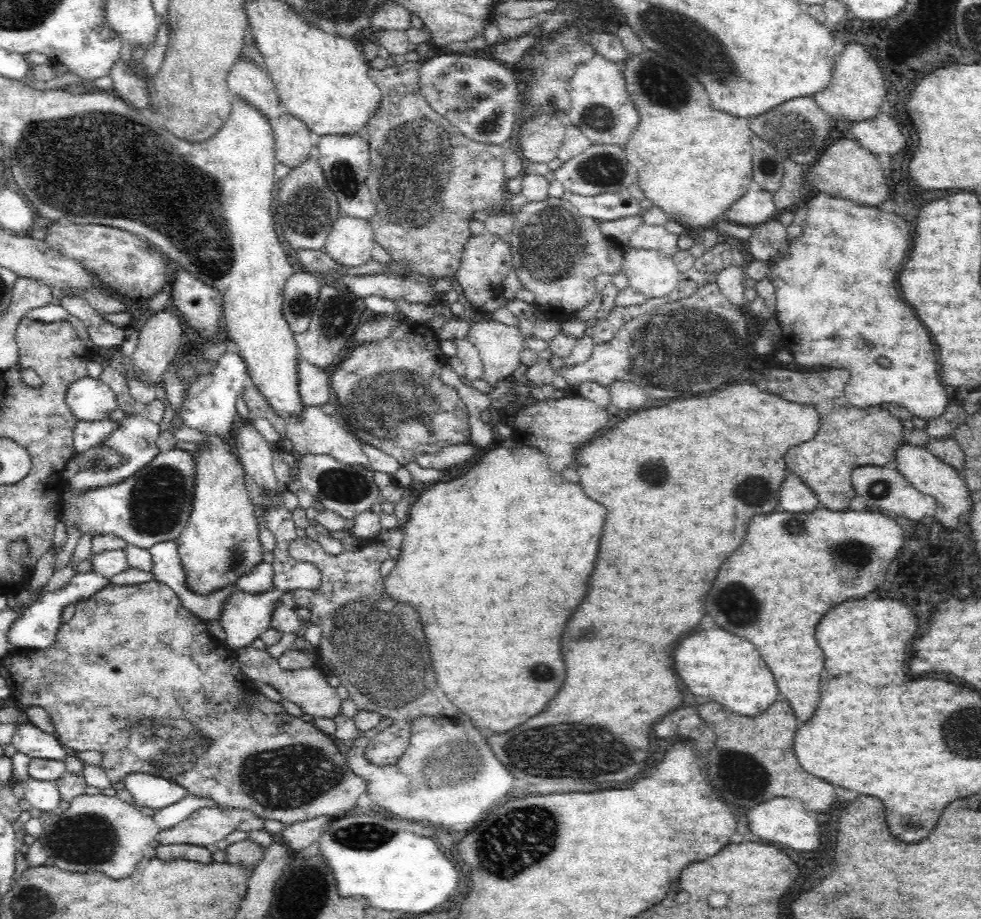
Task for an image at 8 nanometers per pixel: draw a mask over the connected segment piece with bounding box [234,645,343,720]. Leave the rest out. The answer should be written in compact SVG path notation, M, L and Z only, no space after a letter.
M252 645L234 650L236 659L240 662L240 668L246 673L251 681L264 682L274 687L282 698L293 702L306 716L328 718L332 720L341 714L343 700L339 697L337 690L326 683L324 675L315 668L304 668L304 670L286 671L282 670L277 660L270 658L265 650L253 648Z

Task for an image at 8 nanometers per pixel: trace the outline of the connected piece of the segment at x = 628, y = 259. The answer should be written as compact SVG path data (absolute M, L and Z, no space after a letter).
M626 250L623 268L629 286L646 299L668 298L672 292L679 290L680 272L671 259L662 258L656 251Z

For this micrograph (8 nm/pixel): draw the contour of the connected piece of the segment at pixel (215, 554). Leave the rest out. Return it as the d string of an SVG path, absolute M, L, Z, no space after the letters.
M217 436L210 437L209 441L202 443L202 450L194 453L198 457L198 484L192 508L192 514L182 534L176 538L178 551L182 559L188 583L196 591L202 593L224 586L229 582L236 582L242 573L254 568L262 562L264 549L260 544L254 507L248 498L244 485L244 470L238 459L226 449L228 441Z

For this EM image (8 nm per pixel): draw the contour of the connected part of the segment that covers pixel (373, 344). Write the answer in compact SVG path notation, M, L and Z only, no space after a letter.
M405 318L392 325L390 334L356 346L350 356L341 361L329 376L333 400L342 406L348 428L363 444L378 448L394 456L402 465L414 462L422 452L436 452L440 448L470 441L470 410L458 391L444 383L440 376L447 358L441 350L441 340L435 331L422 323Z

